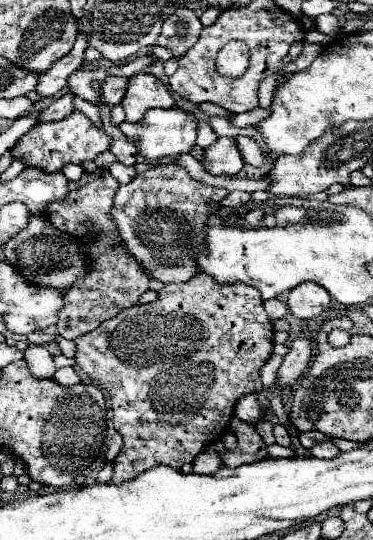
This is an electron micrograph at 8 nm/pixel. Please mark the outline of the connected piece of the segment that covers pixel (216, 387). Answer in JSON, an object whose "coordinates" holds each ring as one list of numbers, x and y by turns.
{"coordinates":[[196,274,194,278,190,278,188,282,180,282,180,284,164,284,164,288,158,292,158,300,150,302,150,304,136,304,130,306,122,312,118,312,114,318,102,322,96,330,78,336,76,342,76,364,80,366,82,372,86,372,96,384,100,384,112,400,112,410,114,410,114,426,116,430,124,436,124,446,120,450,120,454,114,458,112,466,114,466,114,474,112,474,112,484,122,484,122,482,130,482,132,478,136,478,138,474,142,474,148,468,166,464,174,470,180,470,182,474,190,474,192,472,192,464,196,454,202,452,204,446,208,446,212,440,220,438,226,430,228,424,232,420,234,414,234,404,238,402,240,396,250,394,250,392,258,392,262,390,262,382,260,382,260,368,264,366,264,362,270,358,274,342,274,326,272,320,268,318,266,310,264,310,264,302,260,298,260,292,252,286,246,284,234,284,228,288,218,288,218,284,212,284,208,280,208,276,200,276]]}

